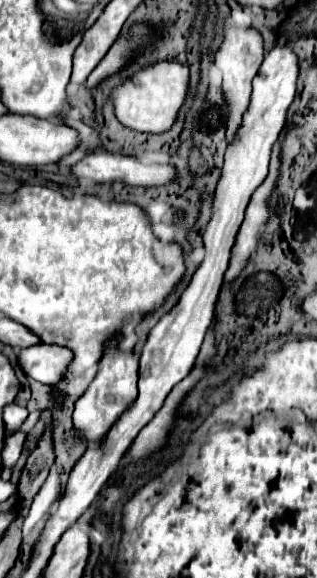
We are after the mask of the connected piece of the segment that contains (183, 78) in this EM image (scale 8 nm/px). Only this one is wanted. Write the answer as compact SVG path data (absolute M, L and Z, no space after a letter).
M157 61L141 67L129 79L123 79L113 91L111 101L115 109L115 117L133 131L143 133L163 133L171 129L177 111L181 109L187 93L189 69L175 61Z

